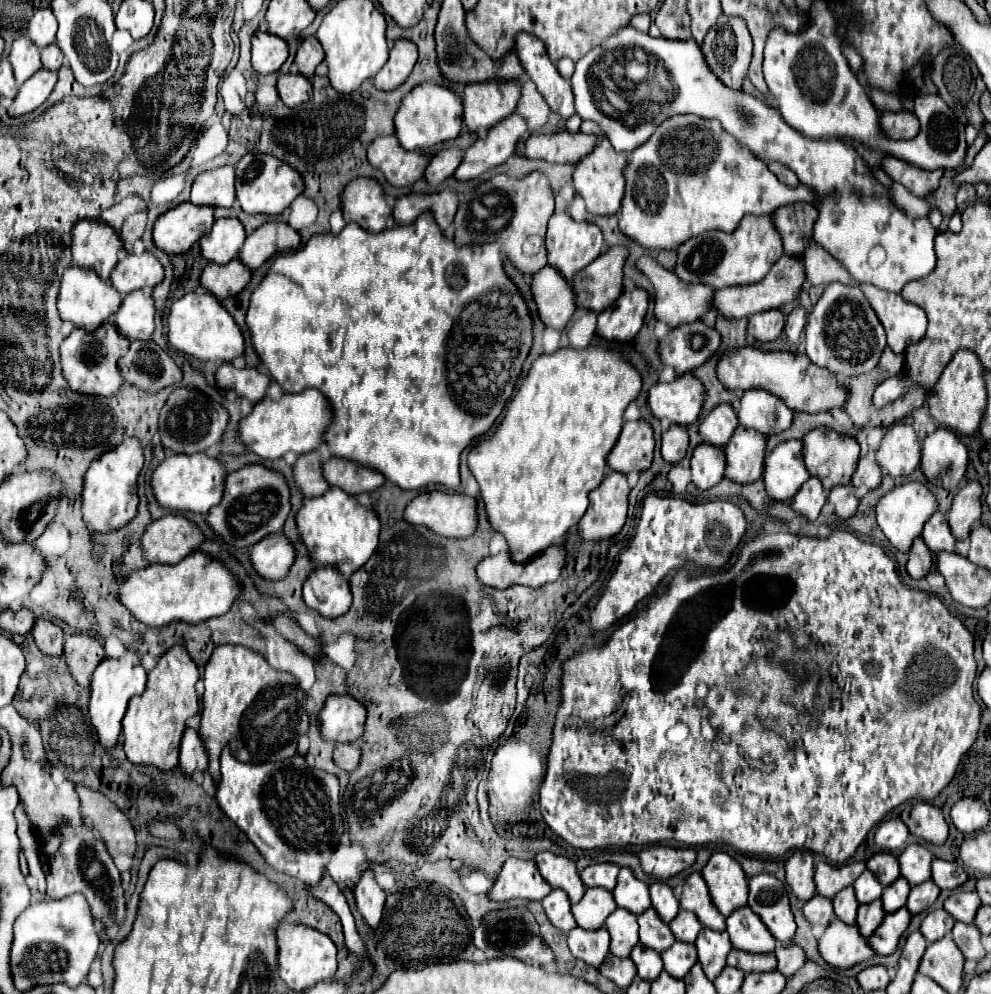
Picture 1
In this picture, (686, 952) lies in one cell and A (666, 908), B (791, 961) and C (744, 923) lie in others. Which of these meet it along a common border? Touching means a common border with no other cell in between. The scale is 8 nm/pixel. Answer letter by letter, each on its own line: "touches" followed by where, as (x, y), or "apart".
A: apart
B: apart
C: apart

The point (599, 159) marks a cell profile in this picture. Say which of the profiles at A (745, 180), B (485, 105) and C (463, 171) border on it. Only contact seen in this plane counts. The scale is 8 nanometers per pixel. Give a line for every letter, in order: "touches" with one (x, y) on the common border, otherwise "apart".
A: touches (625, 182)
B: apart
C: apart

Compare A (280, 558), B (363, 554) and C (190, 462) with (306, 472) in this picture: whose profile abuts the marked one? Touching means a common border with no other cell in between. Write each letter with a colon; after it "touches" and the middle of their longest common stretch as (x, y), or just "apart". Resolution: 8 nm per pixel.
A: apart
B: touches (320, 494)
C: apart

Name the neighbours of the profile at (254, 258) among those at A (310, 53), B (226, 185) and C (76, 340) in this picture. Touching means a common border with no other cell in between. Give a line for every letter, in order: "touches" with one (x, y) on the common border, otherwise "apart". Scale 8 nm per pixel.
A: apart
B: apart
C: apart

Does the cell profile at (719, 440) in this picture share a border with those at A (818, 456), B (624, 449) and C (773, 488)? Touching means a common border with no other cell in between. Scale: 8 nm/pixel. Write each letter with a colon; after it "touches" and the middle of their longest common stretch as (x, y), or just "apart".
A: apart
B: apart
C: apart

